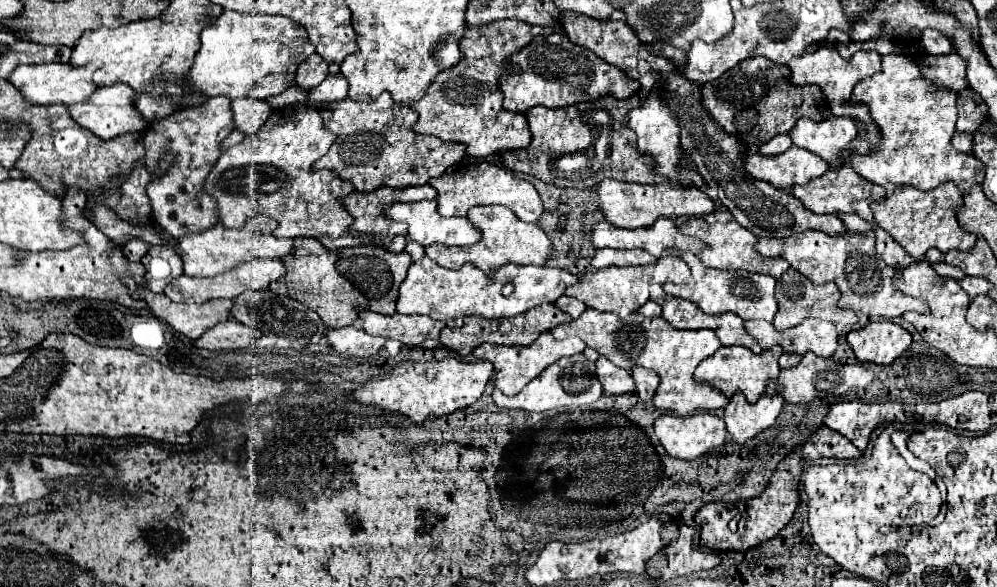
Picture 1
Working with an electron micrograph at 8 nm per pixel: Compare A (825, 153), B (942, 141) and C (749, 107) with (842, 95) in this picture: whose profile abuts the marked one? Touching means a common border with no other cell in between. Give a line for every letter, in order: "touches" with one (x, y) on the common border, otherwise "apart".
A: touches (847, 145)
B: touches (868, 112)
C: touches (804, 84)

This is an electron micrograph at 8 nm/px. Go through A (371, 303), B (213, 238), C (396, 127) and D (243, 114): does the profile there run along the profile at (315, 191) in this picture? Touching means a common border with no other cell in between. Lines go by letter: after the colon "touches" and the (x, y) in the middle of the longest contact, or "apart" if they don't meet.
A: touches (307, 236)
B: touches (276, 227)
C: touches (327, 152)
D: touches (261, 126)

